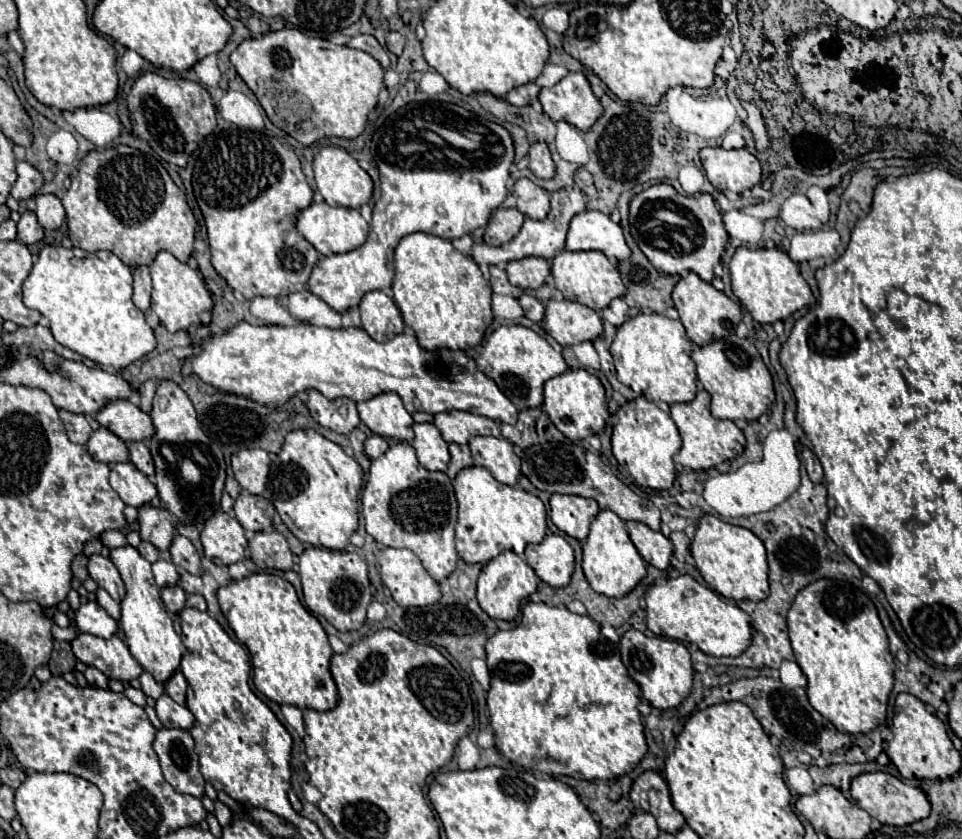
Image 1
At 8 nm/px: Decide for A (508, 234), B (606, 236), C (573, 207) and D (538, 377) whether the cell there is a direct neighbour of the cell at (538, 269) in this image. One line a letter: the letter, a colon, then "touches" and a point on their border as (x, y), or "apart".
A: apart
B: apart
C: touches (529, 256)
D: apart

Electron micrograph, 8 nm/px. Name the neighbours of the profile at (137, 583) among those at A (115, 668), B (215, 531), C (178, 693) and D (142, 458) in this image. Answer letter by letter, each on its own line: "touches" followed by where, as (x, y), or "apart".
A: touches (133, 656)
B: apart
C: touches (171, 677)
D: apart

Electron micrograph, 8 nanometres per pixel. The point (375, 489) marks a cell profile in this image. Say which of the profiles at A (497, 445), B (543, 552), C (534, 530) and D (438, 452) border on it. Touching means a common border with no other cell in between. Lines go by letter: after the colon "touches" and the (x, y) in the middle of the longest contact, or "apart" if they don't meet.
A: apart
B: apart
C: touches (456, 519)
D: touches (421, 464)

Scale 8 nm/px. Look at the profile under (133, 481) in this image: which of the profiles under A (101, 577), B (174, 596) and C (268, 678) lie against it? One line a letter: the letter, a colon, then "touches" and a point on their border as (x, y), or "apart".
A: apart
B: apart
C: apart

